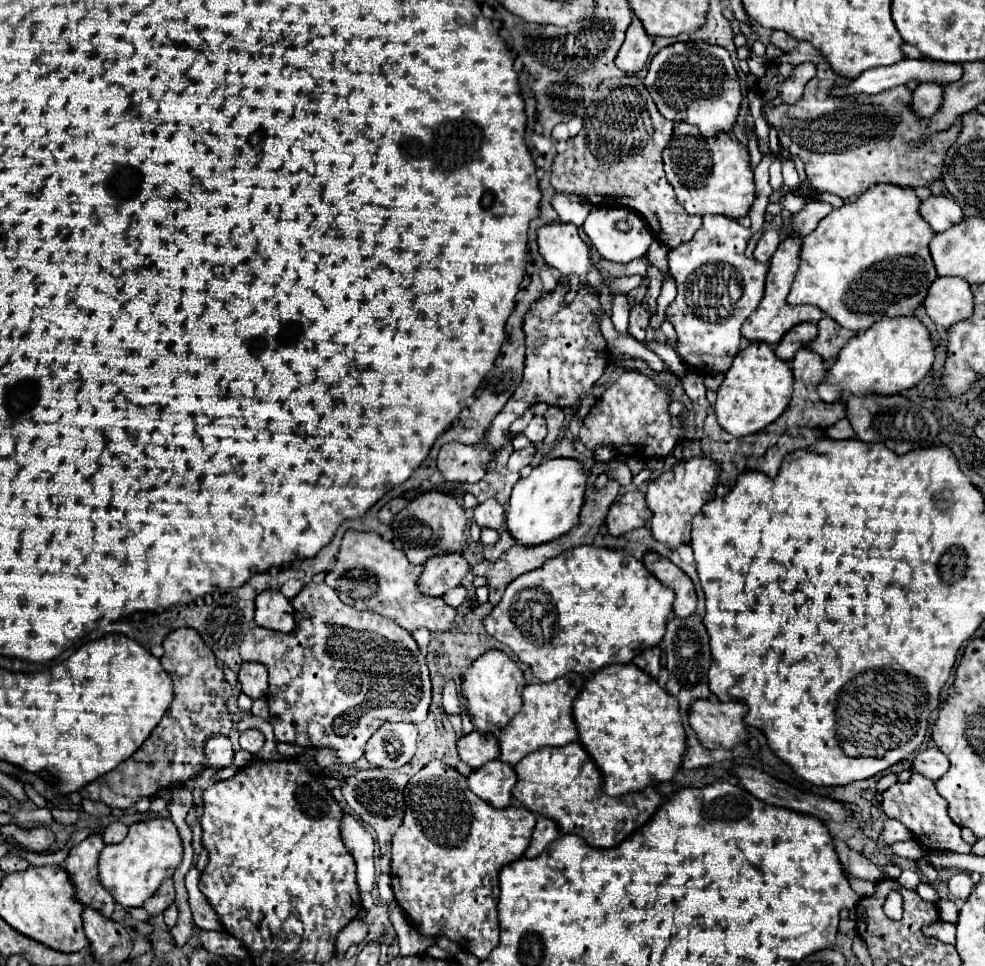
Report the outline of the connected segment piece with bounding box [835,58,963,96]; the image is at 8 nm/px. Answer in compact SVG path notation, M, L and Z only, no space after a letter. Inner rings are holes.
M899 60L897 64L865 70L859 78L835 90L837 96L845 94L879 94L883 90L907 84L911 80L917 82L935 82L939 86L957 82L963 76L961 64L941 64L933 60Z

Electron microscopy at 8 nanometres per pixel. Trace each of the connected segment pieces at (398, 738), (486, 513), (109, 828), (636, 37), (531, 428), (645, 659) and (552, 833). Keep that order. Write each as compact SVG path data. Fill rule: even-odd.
M385 722L367 742L365 758L371 766L399 768L415 754L417 730L407 722Z
M485 500L483 504L479 504L475 508L475 516L473 520L477 522L479 528L493 528L499 530L505 524L505 516L503 516L503 506L497 500Z
M109 822L103 828L103 840L105 844L119 844L127 836L127 826L123 822Z
M633 18L625 42L615 58L615 64L619 70L627 72L627 74L635 74L639 72L647 60L649 60L649 52L651 52L653 40L647 36L645 28L641 28L641 22L637 18Z
M533 416L533 420L529 422L529 426L523 430L523 434L533 442L541 442L547 436L547 422L543 416Z
M653 646L653 648L647 648L645 652L637 654L637 656L633 658L633 664L639 666L641 670L645 670L649 676L657 678L659 670L661 670L659 658L661 658L661 648L659 648L659 646Z
M537 816L537 826L535 826L535 832L533 832L533 840L525 852L527 858L535 858L539 856L541 852L545 852L547 844L551 844L555 838L559 836L557 832L557 824L553 824L549 818L545 816Z

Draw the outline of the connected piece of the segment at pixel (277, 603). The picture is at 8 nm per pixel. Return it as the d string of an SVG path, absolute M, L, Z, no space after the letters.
M265 590L255 600L255 622L269 630L291 632L295 628L295 610L279 590Z

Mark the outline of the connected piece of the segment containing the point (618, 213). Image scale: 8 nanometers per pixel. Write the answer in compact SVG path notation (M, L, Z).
M593 206L585 224L585 234L589 236L591 244L597 248L601 258L611 262L631 262L635 258L641 258L649 252L649 246L655 242L653 234L649 232L649 226L645 224L645 218L641 218L637 212L629 208L617 208L617 206Z

